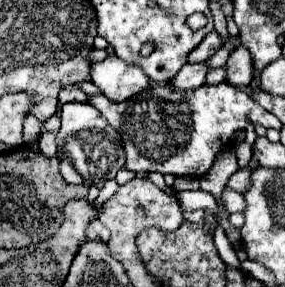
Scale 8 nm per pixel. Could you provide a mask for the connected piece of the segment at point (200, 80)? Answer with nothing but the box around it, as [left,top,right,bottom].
[171,61,209,89]

